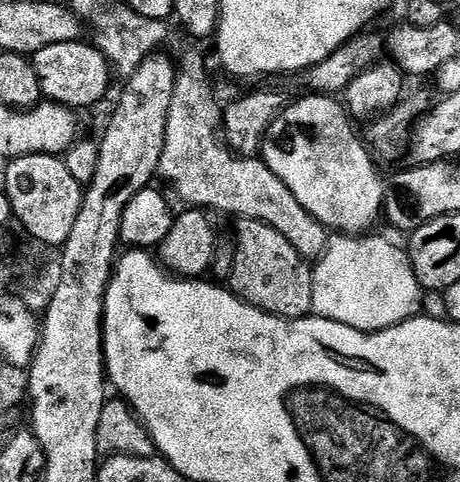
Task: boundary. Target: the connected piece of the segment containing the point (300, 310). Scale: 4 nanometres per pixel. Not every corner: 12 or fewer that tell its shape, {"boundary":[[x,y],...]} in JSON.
{"boundary":[[240,219],[231,290],[312,315],[312,267],[278,229]]}

